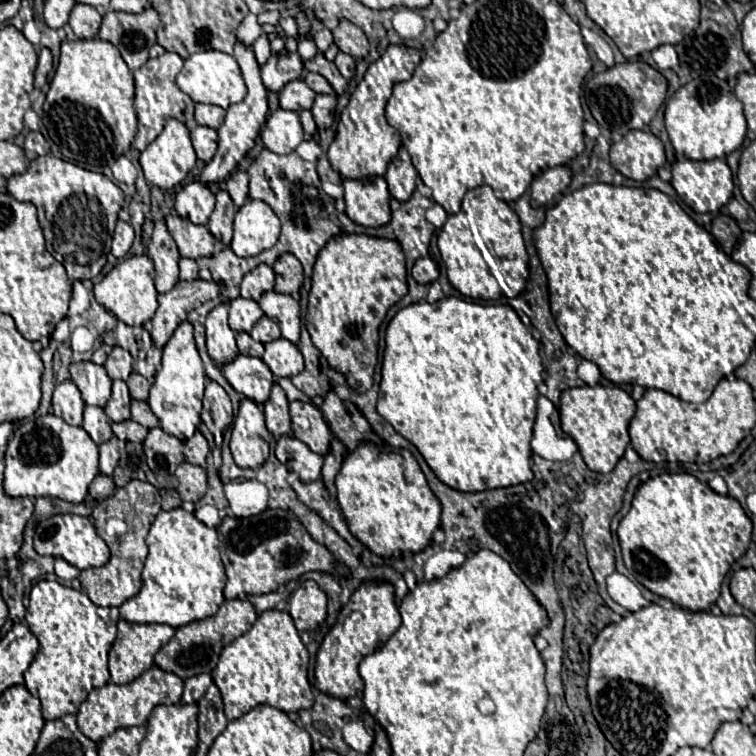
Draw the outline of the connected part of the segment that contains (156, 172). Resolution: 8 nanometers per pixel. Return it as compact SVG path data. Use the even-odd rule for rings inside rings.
M168 119L164 125L164 131L142 151L140 165L150 185L156 185L160 189L170 189L182 183L184 177L190 173L190 169L196 165L196 153L194 153L194 147L190 141L190 129L186 127L186 123L178 119Z

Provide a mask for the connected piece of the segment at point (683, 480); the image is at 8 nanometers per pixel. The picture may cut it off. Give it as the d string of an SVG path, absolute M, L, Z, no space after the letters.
M662 473L642 483L632 499L628 515L618 525L624 565L646 589L670 599L688 611L704 611L716 603L720 585L730 565L740 559L752 537L752 521L734 497L718 495L690 473Z

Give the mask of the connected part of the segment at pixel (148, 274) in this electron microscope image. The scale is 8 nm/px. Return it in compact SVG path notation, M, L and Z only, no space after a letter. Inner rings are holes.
M132 255L120 261L100 283L94 285L96 301L108 311L112 311L126 325L142 325L144 321L148 321L158 307L156 295L158 293L154 287L154 263L148 255Z

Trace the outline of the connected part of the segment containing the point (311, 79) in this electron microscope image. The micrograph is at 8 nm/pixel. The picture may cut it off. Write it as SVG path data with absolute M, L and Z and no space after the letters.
M306 73L304 81L306 81L308 87L310 87L312 91L316 91L316 93L326 93L326 95L332 95L332 93L334 93L332 85L330 85L322 75L318 75L318 73Z

